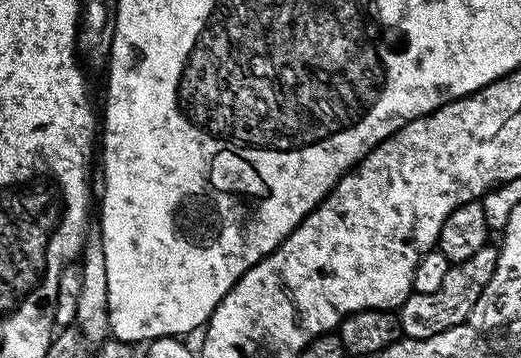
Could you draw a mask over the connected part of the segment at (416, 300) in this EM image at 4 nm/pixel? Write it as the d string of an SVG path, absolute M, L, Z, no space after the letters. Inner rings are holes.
M486 245L467 261L452 264L446 276L443 277L439 289L435 289L435 293L419 293L418 291L410 293L399 308L402 336L406 339L435 337L439 333L465 322L469 318L471 309L475 309L475 301L479 301L483 289L494 275L495 265L498 261L497 252L496 246Z

